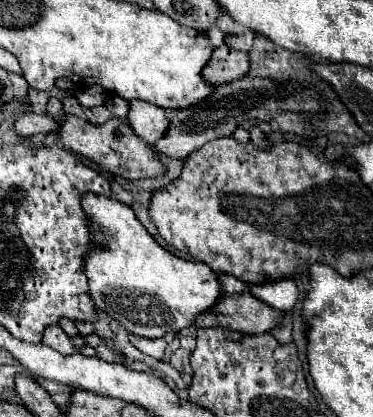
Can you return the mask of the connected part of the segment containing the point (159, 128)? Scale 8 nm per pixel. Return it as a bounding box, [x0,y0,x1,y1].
[128,100,166,144]

